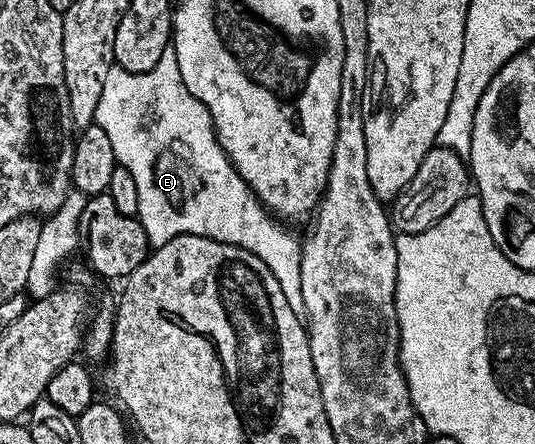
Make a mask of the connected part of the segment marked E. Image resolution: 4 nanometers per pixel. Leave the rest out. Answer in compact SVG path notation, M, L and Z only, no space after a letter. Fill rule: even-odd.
M172 44L164 48L155 68L148 73L130 73L116 64L109 68L93 125L104 128L112 148L154 146L154 166L150 164L148 172L140 172L137 214L151 247L191 234L244 248L268 264L280 283L280 292L288 300L288 308L305 319L304 296L300 292L299 235L285 230L285 225L272 217L230 163L214 132L212 116L183 82Z

